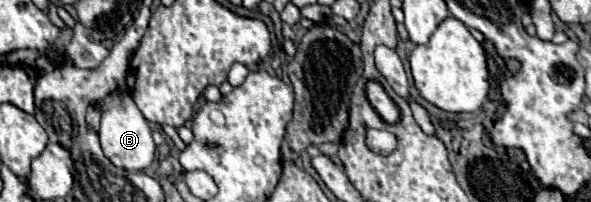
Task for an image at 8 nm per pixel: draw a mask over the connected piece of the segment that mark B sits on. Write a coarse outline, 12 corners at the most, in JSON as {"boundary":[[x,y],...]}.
{"boundary":[[129,95],[107,97],[99,127],[105,157],[141,171],[155,159],[147,119]]}

